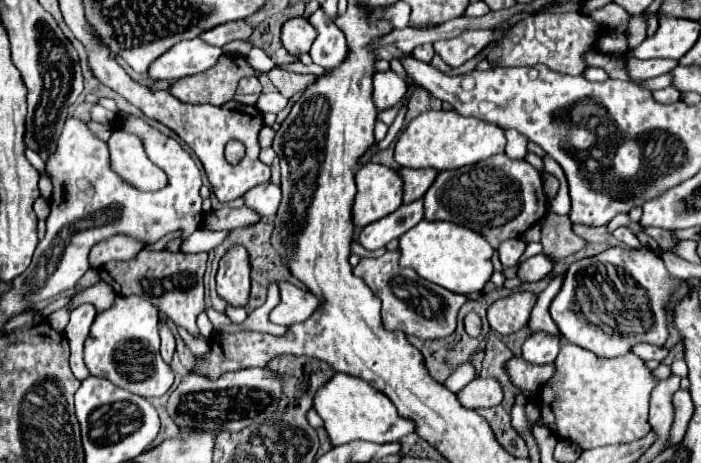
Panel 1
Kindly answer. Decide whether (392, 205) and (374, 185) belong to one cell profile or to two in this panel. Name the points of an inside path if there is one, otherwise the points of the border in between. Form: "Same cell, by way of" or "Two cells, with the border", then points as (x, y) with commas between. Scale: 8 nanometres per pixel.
Same cell, by way of (383, 187)

